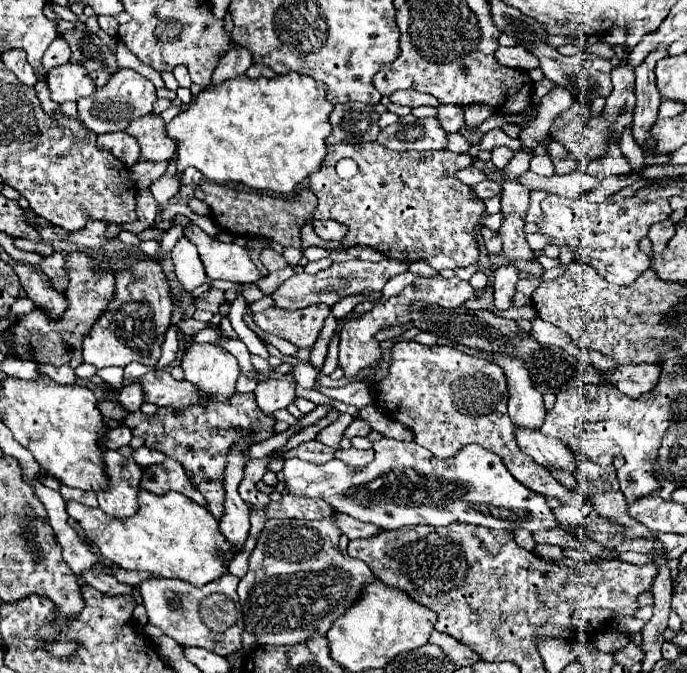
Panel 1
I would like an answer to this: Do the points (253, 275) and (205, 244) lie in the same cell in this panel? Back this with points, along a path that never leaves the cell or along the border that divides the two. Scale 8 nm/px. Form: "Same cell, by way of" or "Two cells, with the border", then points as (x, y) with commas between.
Same cell, by way of (227, 269)

